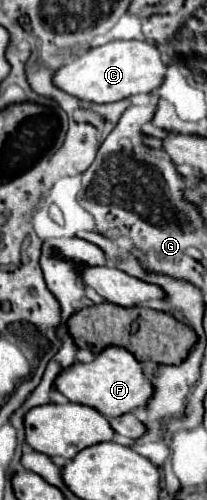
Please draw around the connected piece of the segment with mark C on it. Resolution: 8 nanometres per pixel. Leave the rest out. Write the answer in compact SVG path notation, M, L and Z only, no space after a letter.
M117 40L91 48L81 56L63 64L53 74L53 84L81 102L103 104L103 102L123 100L131 94L151 92L163 82L163 74L165 74L165 64L161 62L161 54L153 44L141 40L127 40L127 42Z

